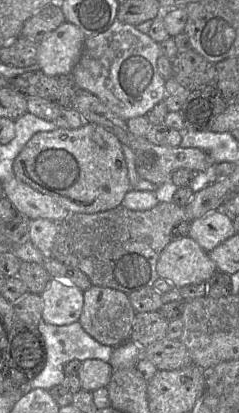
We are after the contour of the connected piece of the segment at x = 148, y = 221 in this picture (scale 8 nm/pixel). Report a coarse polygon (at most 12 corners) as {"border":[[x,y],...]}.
{"border":[[121,204],[59,223],[51,257],[92,285],[153,287],[184,207]]}

